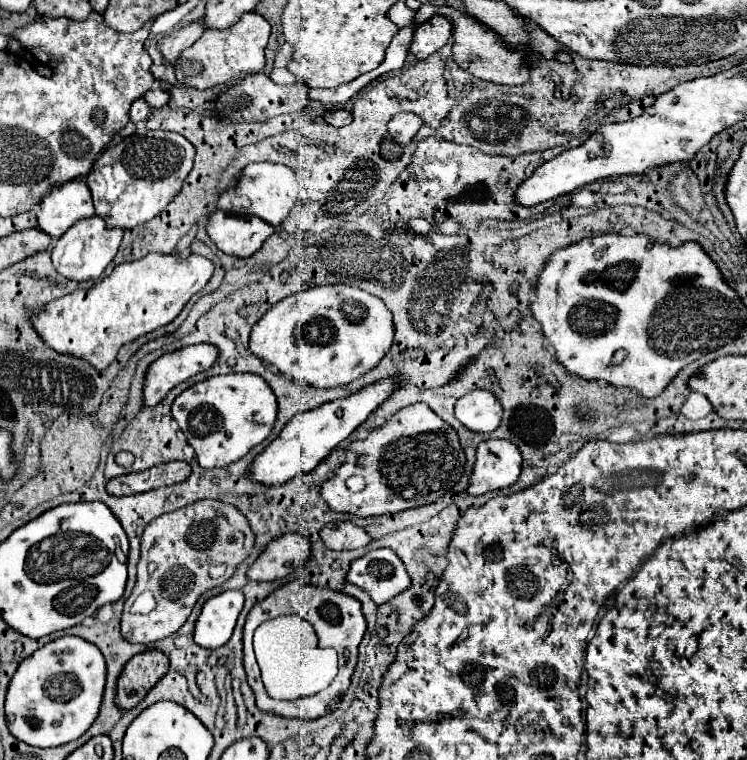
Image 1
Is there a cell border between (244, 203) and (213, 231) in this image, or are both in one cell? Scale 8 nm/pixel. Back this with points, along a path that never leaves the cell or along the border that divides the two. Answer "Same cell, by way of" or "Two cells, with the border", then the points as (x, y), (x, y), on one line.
Two cells, with the border (218, 210), (228, 211), (235, 215), (260, 217), (274, 228)

